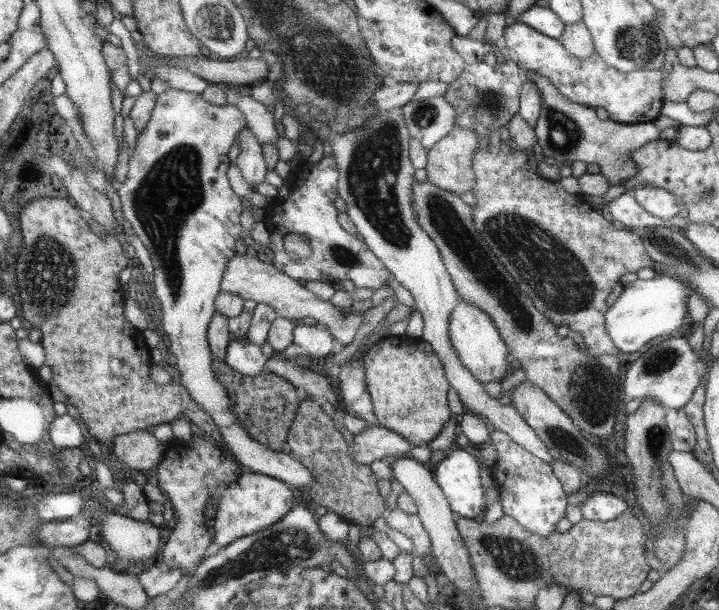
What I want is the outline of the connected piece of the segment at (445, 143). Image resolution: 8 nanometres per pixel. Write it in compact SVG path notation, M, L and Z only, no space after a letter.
M452 127L426 152L426 180L450 193L461 194L473 188L472 158L477 148L477 134L468 128Z

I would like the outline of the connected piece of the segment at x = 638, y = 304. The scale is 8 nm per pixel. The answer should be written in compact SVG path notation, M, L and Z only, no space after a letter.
M656 272L649 279L635 279L622 288L615 302L606 310L605 326L612 343L621 352L642 351L661 338L684 336L690 328L687 316L687 298L691 293L689 283L679 281L667 272Z

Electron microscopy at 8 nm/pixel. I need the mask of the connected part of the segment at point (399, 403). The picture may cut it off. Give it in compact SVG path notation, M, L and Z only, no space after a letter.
M388 335L377 342L370 344L369 350L363 355L362 361L365 368L365 384L371 397L373 413L380 427L403 435L411 445L428 443L432 441L444 426L449 422L449 408L445 394L447 394L447 382L443 376L443 367L437 359L437 355L431 351L431 347L419 337L407 335Z

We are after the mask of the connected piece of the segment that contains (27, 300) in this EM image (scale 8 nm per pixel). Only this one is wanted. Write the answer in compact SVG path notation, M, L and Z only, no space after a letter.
M36 198L18 210L21 244L15 260L15 284L19 294L19 314L30 328L41 332L40 345L44 351L43 364L51 369L51 379L71 406L77 409L79 421L94 437L93 445L99 449L112 449L112 440L121 434L137 430L155 428L162 423L184 418L194 424L205 438L221 445L222 436L217 432L211 418L203 412L201 405L193 401L176 377L167 384L155 384L149 378L150 350L145 344L141 331L123 316L123 304L119 294L117 274L129 263L123 252L115 250L117 239L103 242L99 236L91 234L89 226L81 220L77 210L62 198Z

